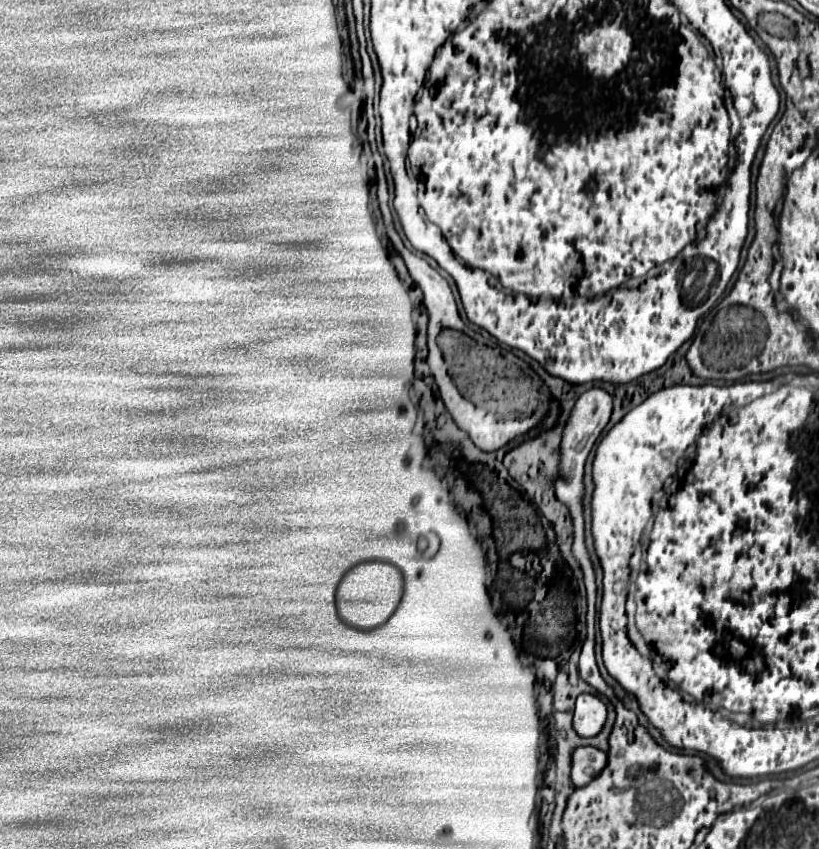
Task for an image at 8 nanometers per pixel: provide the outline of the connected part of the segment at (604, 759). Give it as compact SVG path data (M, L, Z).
M578 747L572 755L572 783L584 787L594 781L608 763L608 755L596 747Z

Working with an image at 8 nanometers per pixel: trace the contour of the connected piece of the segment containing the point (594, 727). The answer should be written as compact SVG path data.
M584 693L576 699L574 709L574 729L582 737L594 737L602 731L604 723L608 719L606 705L590 693Z

